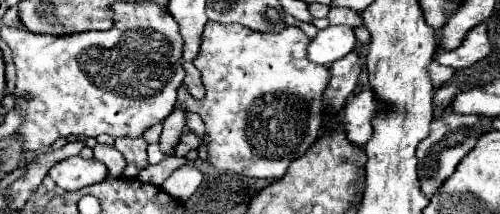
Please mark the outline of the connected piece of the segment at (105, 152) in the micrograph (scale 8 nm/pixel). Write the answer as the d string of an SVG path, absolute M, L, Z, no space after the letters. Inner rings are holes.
M96 145L94 147L94 157L108 167L108 173L112 177L120 177L124 167L126 167L124 155L114 145Z

